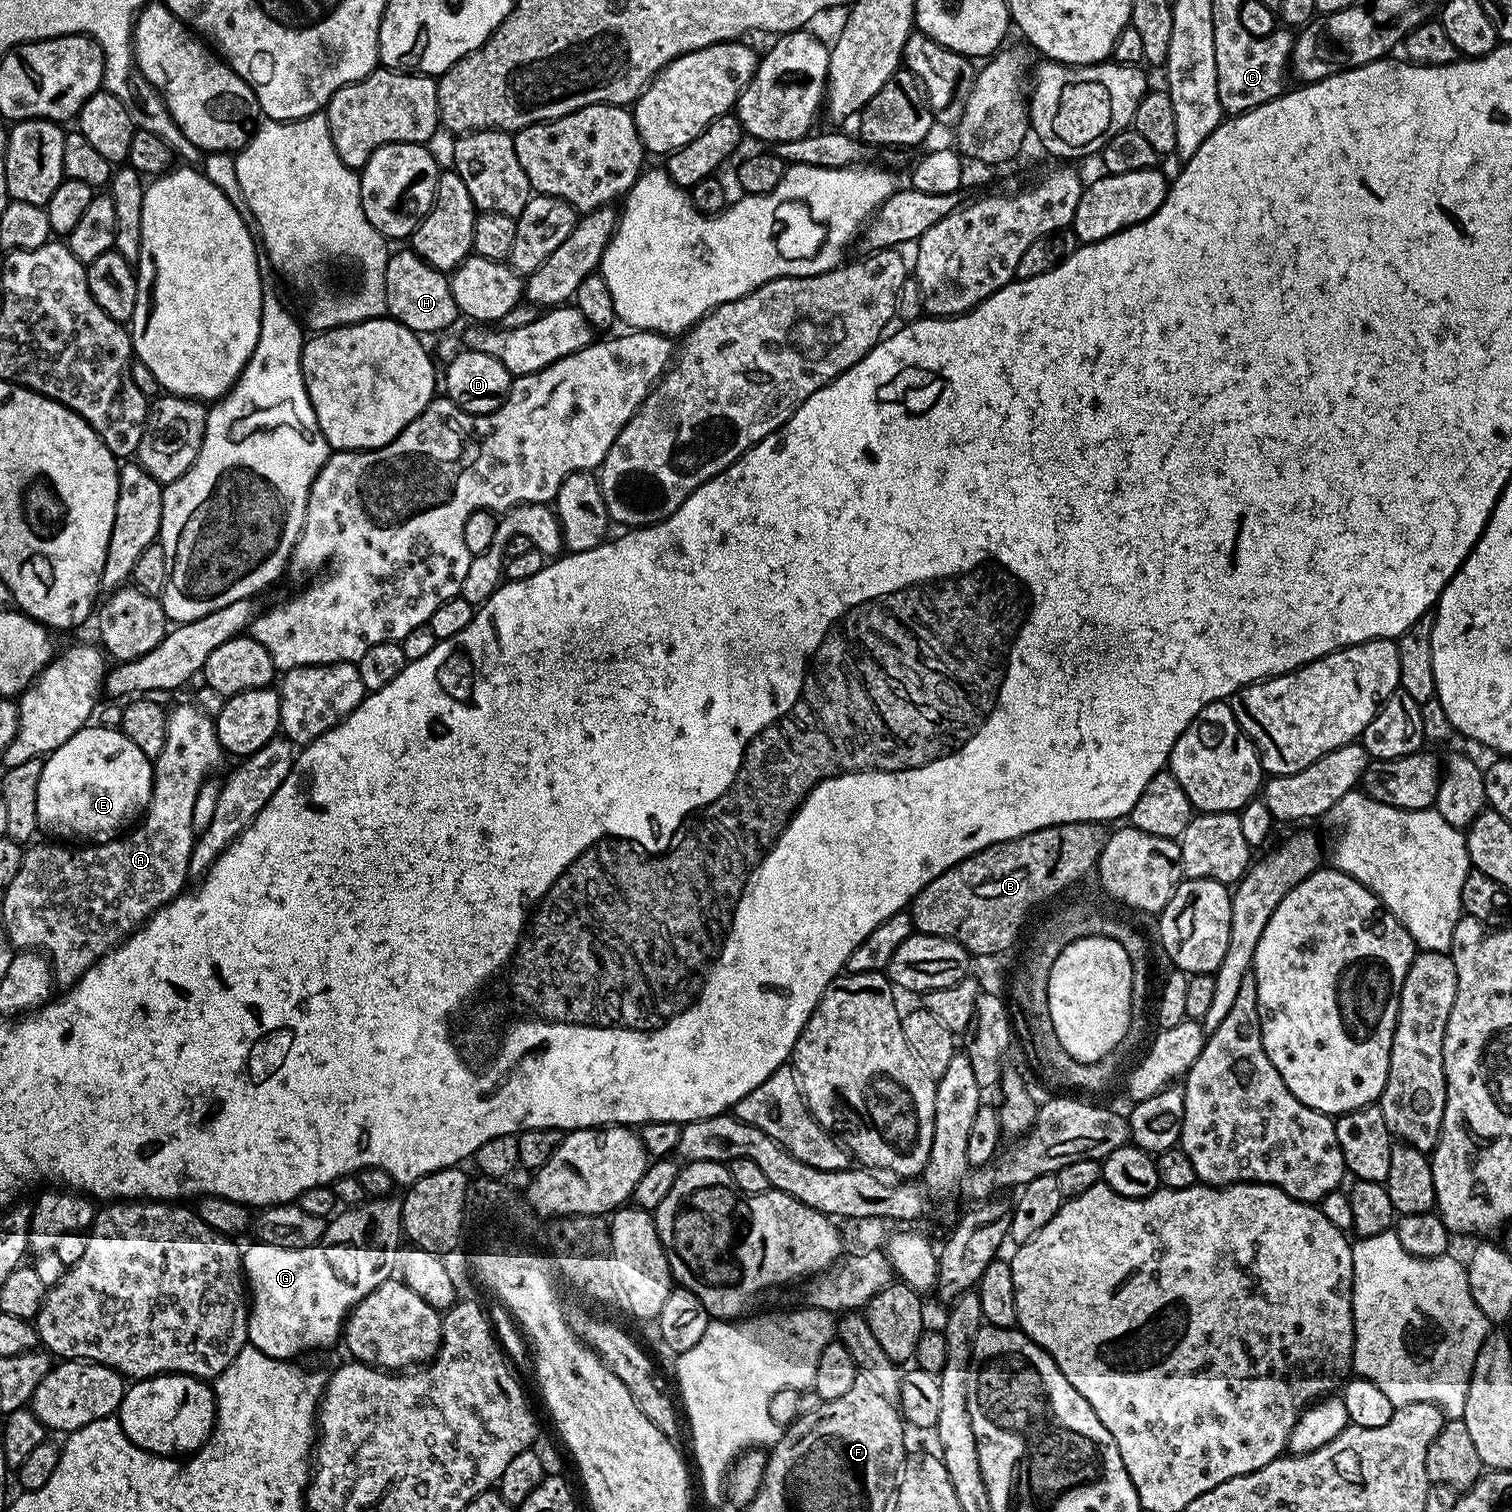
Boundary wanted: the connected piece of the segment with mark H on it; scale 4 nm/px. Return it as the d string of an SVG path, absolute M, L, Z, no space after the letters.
M411 250L396 252L387 257L384 262L384 301L388 307L387 315L404 324L411 332L425 334L424 332L440 332L448 328L458 319L456 303L452 297L452 286L449 277L430 265L421 256Z

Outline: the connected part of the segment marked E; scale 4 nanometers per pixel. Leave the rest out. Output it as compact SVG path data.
M92 727L78 730L44 760L42 778L38 778L38 829L48 835L45 837L105 844L135 825L152 801L154 764L150 757L142 754L119 727Z

